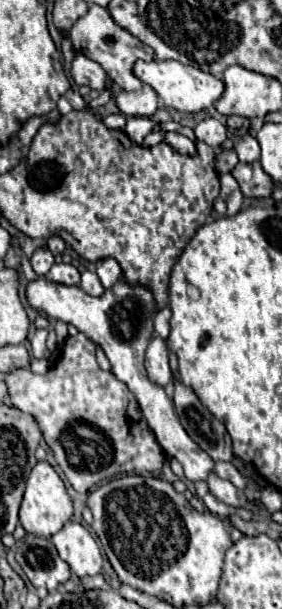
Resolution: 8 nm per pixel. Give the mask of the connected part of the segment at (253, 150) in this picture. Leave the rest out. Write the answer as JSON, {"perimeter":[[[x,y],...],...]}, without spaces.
{"perimeter":[[[243,133],[239,139],[237,139],[237,145],[235,145],[235,153],[239,157],[241,163],[253,163],[259,159],[259,143],[253,135],[249,133]]]}

